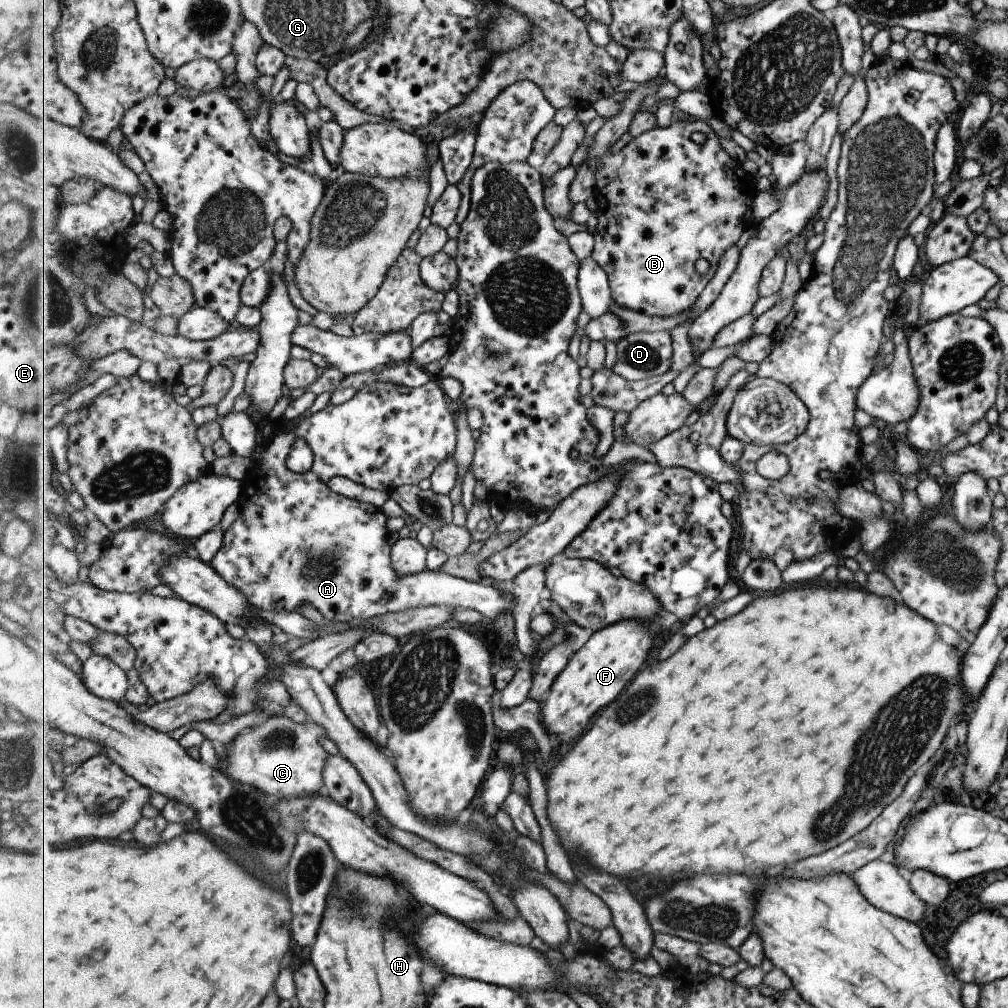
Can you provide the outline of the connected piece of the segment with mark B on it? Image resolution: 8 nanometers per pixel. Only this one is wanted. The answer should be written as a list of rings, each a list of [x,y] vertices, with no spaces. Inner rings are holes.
[[[673,118],[672,124],[666,128],[655,127],[649,132],[643,133],[641,136],[633,138],[618,153],[614,155],[605,155],[599,163],[597,171],[596,190],[593,197],[596,199],[596,228],[593,231],[596,240],[592,256],[595,257],[599,264],[605,269],[609,275],[610,285],[612,288],[613,298],[625,308],[640,313],[647,313],[652,317],[674,317],[675,315],[683,315],[689,312],[690,308],[700,298],[704,288],[708,287],[709,282],[715,276],[721,257],[739,242],[745,240],[752,227],[752,204],[758,193],[755,185],[756,178],[754,172],[747,170],[743,163],[733,158],[723,147],[720,138],[715,130],[704,122],[704,120],[696,119],[692,122],[679,121]],[[695,132],[701,132],[705,136],[704,143],[696,144],[693,142],[692,136]],[[704,258],[709,262],[707,273],[699,275],[697,273],[697,260]]]

